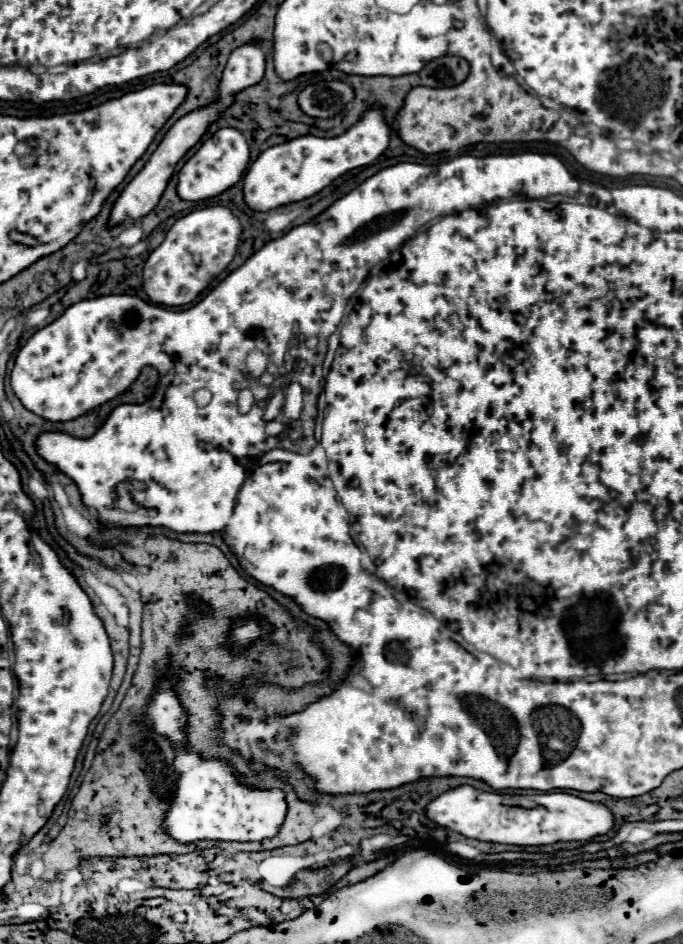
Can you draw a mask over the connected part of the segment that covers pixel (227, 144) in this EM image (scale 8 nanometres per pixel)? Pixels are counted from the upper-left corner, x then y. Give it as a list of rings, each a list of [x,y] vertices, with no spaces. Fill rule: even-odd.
[[[218,129],[178,171],[176,191],[186,201],[202,201],[236,185],[249,166],[249,145],[238,129]]]

